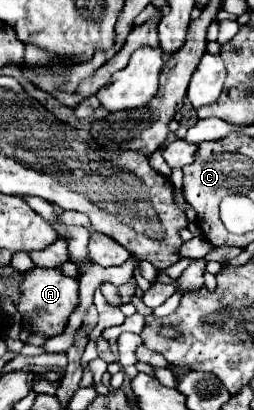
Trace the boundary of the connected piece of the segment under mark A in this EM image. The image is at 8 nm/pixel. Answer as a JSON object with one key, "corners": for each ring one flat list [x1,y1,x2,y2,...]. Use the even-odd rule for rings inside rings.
{"corners":[[33,267,25,273,25,279,19,287,19,291,23,293,23,297,17,301,17,311,21,315,29,315,33,317,33,327,35,333,45,335,45,337,53,337,63,333,69,315,75,311,79,299,79,283,73,277,67,277,65,273,61,273,61,267]]}

